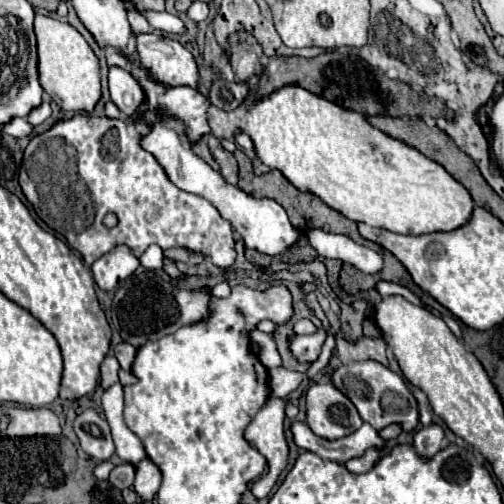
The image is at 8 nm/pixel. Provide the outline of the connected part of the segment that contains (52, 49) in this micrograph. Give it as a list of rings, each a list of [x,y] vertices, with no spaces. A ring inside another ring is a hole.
[[[36,14],[34,34],[38,42],[38,76],[44,92],[62,110],[92,112],[94,104],[100,100],[100,66],[88,42],[68,22],[42,14]]]

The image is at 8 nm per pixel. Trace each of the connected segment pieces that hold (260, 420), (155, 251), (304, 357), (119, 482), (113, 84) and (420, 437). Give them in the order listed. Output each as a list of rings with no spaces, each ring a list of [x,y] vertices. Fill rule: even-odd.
[[[270,398],[258,410],[244,432],[246,442],[268,460],[266,475],[262,475],[252,484],[252,494],[256,498],[268,496],[288,462],[288,444],[284,438],[284,406],[284,400]]]
[[[150,246],[142,256],[140,256],[140,264],[148,270],[162,270],[164,266],[164,256],[162,250],[158,246]]]
[[[318,328],[314,334],[310,336],[296,336],[292,340],[292,354],[300,360],[300,362],[314,362],[322,350],[322,344],[326,340],[326,330]]]
[[[118,464],[114,466],[114,470],[110,472],[110,484],[118,490],[124,490],[124,488],[132,488],[134,484],[134,466],[132,464]]]
[[[116,66],[110,68],[108,72],[108,88],[110,88],[110,100],[120,108],[124,116],[132,116],[134,110],[138,110],[138,106],[144,100],[144,92],[132,78],[132,74]]]
[[[430,424],[430,426],[420,426],[414,432],[414,448],[418,450],[418,454],[422,454],[422,458],[430,458],[434,456],[444,444],[444,430],[438,424]]]

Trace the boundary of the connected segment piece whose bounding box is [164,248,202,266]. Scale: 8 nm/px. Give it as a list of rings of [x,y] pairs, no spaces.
[[[178,248],[166,250],[164,256],[170,258],[170,260],[174,260],[174,262],[184,262],[184,264],[190,264],[190,266],[202,262],[202,256],[200,254],[190,254],[190,250],[178,250]]]

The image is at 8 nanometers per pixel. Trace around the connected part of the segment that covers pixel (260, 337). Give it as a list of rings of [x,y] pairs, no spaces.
[[[252,330],[248,332],[250,338],[254,338],[254,342],[258,342],[262,346],[262,364],[266,368],[274,368],[274,366],[280,366],[280,356],[278,356],[278,350],[276,350],[276,344],[272,340],[272,336],[260,332],[260,330]]]

